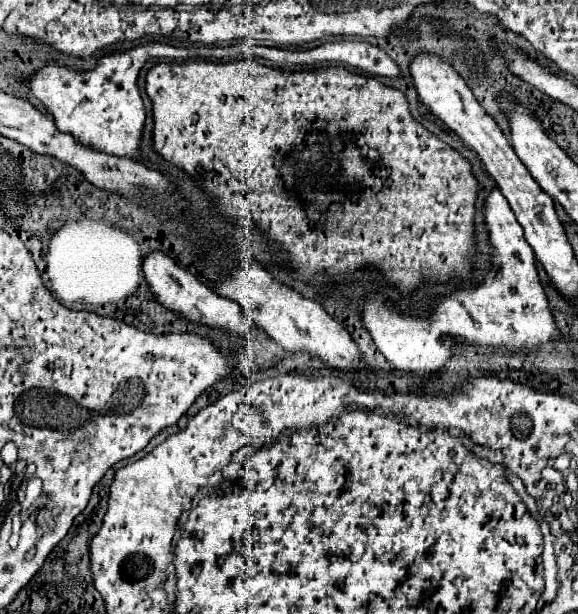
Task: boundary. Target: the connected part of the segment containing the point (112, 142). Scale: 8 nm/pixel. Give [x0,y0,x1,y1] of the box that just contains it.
[28,43,236,157]

